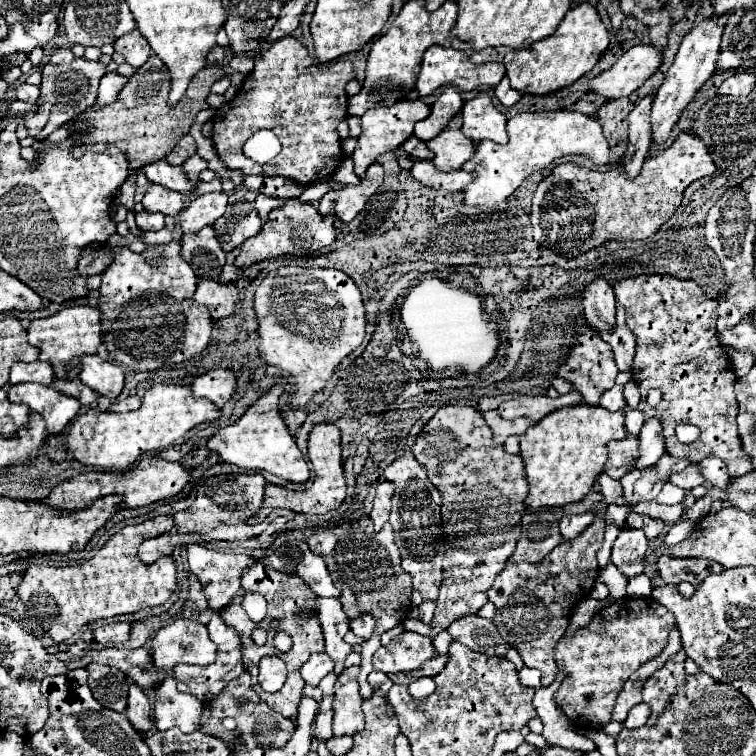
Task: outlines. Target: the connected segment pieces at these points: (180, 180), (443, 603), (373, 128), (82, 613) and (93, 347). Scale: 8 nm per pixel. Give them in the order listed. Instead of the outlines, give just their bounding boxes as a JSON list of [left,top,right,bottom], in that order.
[[139,159,195,193],[403,405,529,637],[351,101,431,177],[19,515,175,643],[27,305,101,379]]

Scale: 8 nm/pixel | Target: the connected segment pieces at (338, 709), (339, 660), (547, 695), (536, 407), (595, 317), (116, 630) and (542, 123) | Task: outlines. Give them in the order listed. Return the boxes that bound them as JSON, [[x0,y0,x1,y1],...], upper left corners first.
[[333,665,363,735],[315,597,353,675],[533,671,595,753],[497,391,581,421],[581,277,617,331],[93,623,129,643],[461,111,609,207]]

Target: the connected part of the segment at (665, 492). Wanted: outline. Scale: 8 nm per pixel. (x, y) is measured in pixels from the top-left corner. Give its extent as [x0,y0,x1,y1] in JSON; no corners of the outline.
[657,483,685,505]

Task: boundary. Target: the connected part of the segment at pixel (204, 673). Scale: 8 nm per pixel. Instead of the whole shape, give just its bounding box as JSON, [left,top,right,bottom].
[171,611,245,703]

